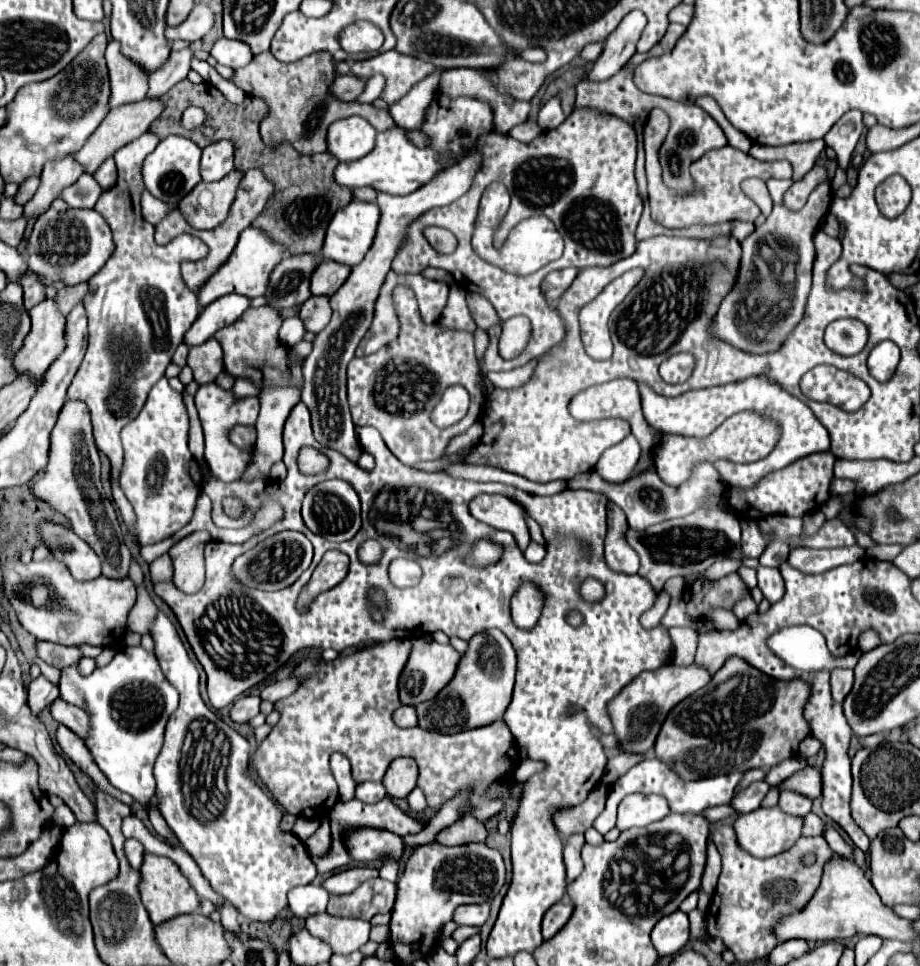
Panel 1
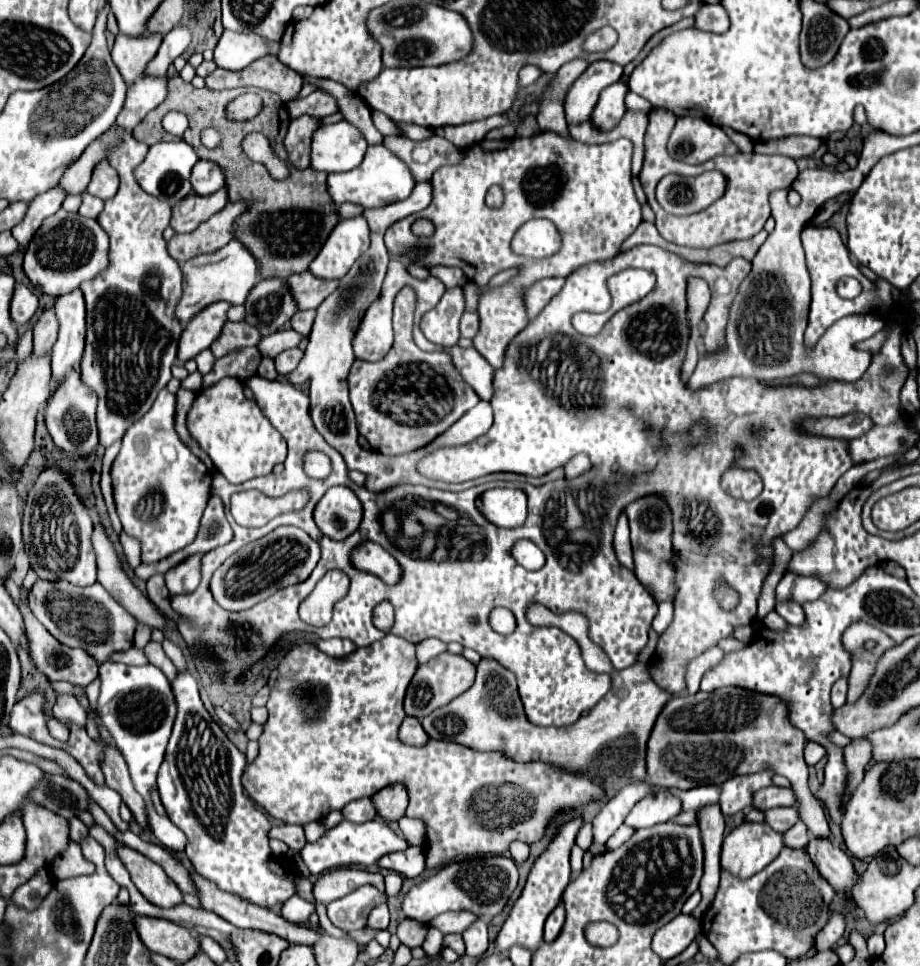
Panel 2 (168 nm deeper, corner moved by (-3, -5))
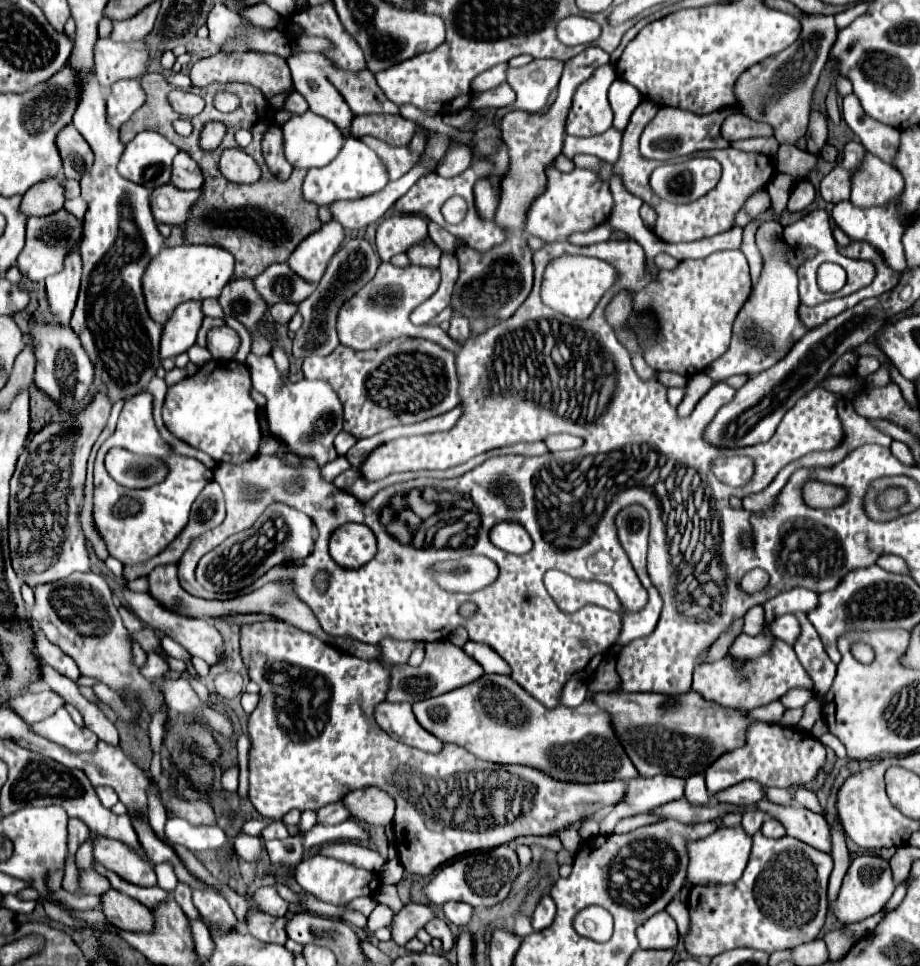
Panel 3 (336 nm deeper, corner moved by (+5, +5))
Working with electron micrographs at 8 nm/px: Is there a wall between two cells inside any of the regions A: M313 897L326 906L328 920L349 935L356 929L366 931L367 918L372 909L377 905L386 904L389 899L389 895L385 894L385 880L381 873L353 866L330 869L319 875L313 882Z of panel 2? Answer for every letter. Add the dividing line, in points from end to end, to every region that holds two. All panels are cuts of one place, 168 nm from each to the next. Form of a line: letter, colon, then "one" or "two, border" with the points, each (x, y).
A: two, border (384, 892), (371, 884), (364, 884), (339, 898), (331, 900), (326, 906)

